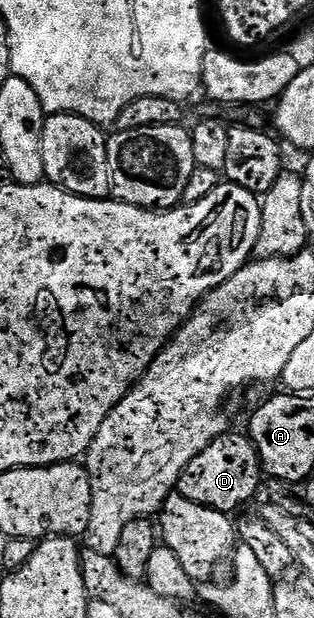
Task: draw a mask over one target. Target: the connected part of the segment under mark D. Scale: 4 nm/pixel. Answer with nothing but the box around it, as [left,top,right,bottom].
[177,437,265,513]

